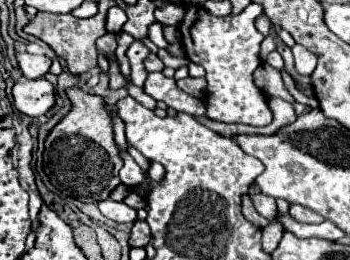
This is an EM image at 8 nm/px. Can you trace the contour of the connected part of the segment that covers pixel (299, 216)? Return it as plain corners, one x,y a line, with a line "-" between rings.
291,205
289,215
295,217
295,221
299,221
299,223
321,223
323,221
323,217
319,213
315,213
303,205

